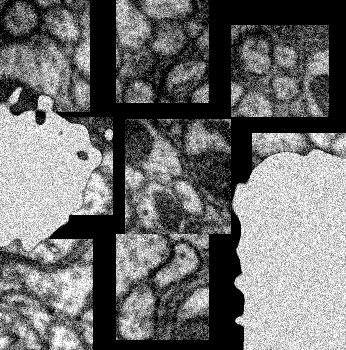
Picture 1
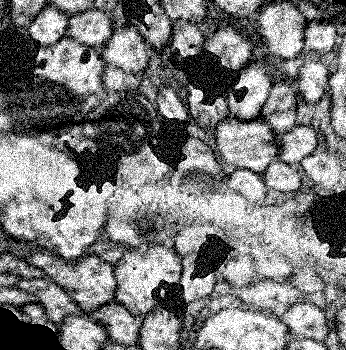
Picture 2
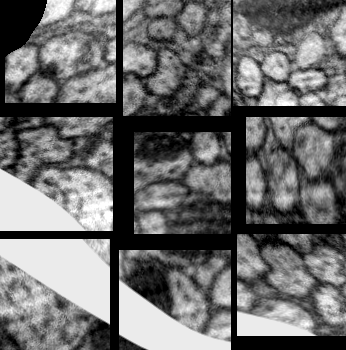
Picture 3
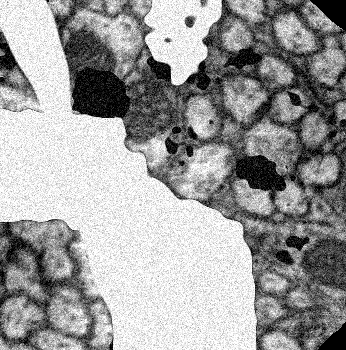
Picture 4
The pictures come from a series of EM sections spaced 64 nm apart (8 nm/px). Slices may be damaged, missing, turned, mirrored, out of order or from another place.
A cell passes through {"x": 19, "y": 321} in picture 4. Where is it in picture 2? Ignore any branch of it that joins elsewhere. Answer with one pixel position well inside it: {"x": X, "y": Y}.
{"x": 83, "y": 338}

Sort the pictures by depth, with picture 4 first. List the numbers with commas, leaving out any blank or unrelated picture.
4, 3, 2, 1

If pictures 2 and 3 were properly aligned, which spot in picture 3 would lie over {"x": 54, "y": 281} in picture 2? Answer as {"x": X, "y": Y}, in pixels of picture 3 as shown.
{"x": 12, "y": 162}

